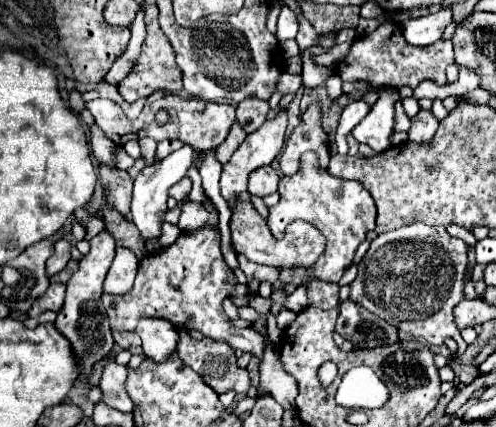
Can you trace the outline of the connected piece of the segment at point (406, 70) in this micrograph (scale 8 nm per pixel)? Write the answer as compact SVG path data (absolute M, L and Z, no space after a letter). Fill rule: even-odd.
M385 21L373 33L361 35L351 45L349 55L337 65L337 75L341 75L343 81L367 81L374 89L387 86L396 88L409 86L414 89L424 80L435 81L439 86L446 85L445 67L449 65L455 65L451 39L439 39L437 43L427 47L413 47L403 39L399 23Z

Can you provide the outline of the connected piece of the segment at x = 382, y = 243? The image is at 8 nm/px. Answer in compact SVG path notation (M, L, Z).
M411 223L377 235L357 267L357 279L351 283L351 301L413 339L443 345L451 337L459 347L461 343L467 347L451 313L463 299L463 271L467 267L467 243L463 239L451 237L445 227Z

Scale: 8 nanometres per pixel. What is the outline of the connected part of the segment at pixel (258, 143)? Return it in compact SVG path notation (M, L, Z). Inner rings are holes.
M281 113L277 115L273 121L267 121L263 127L259 127L255 133L249 133L247 139L237 147L237 151L233 153L233 157L229 159L229 163L223 165L223 175L221 175L221 195L227 201L229 209L235 209L235 203L239 201L239 193L247 189L247 177L251 171L269 165L275 161L275 157L279 155L281 147L283 147L283 139L285 139L285 129L287 129L287 115Z

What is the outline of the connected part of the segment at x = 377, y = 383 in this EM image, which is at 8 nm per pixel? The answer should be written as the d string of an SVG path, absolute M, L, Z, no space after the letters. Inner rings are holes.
M367 366L350 369L342 377L335 396L337 404L355 410L380 408L388 399L385 383Z

